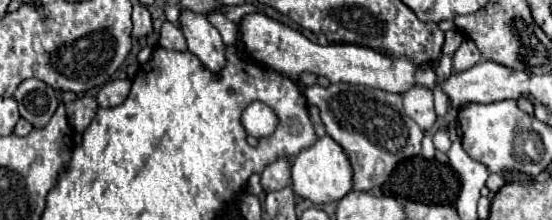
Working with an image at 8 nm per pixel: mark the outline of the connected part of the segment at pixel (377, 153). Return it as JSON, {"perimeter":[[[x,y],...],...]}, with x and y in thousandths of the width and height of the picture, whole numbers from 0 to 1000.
{"perimeter":[[[605,377],[594,405],[565,386],[551,432],[580,486],[594,614],[630,695],[641,768],[641,859],[649,868],[692,850],[725,732],[754,714],[764,686],[768,595],[736,523],[725,432],[630,377]]]}

